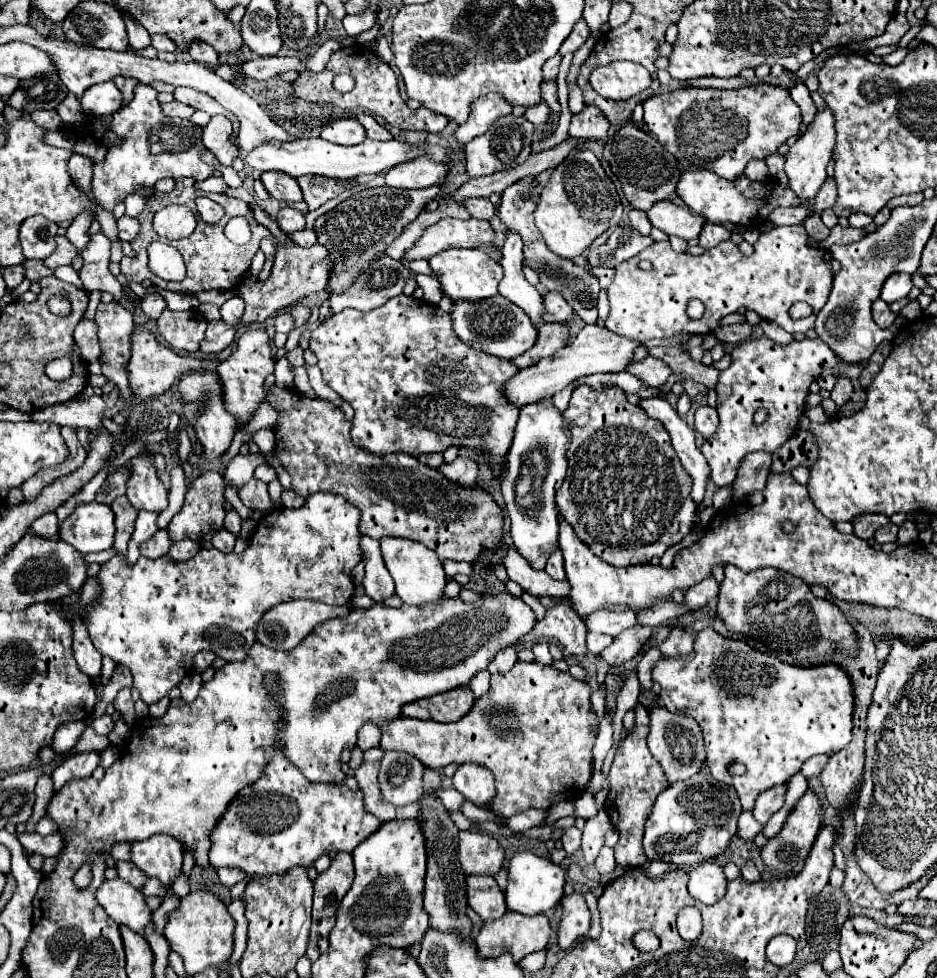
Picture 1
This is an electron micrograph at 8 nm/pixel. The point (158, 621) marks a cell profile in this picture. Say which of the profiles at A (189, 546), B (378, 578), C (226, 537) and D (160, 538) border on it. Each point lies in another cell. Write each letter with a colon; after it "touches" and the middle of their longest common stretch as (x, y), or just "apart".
A: touches (183, 560)
B: touches (359, 547)
C: touches (222, 551)
D: touches (153, 558)

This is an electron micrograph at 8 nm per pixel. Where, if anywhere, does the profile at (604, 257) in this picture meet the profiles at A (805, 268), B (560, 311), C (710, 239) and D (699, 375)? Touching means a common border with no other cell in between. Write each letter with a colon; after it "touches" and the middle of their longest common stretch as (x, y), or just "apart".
A: touches (634, 255)
B: apart
C: apart
D: apart

